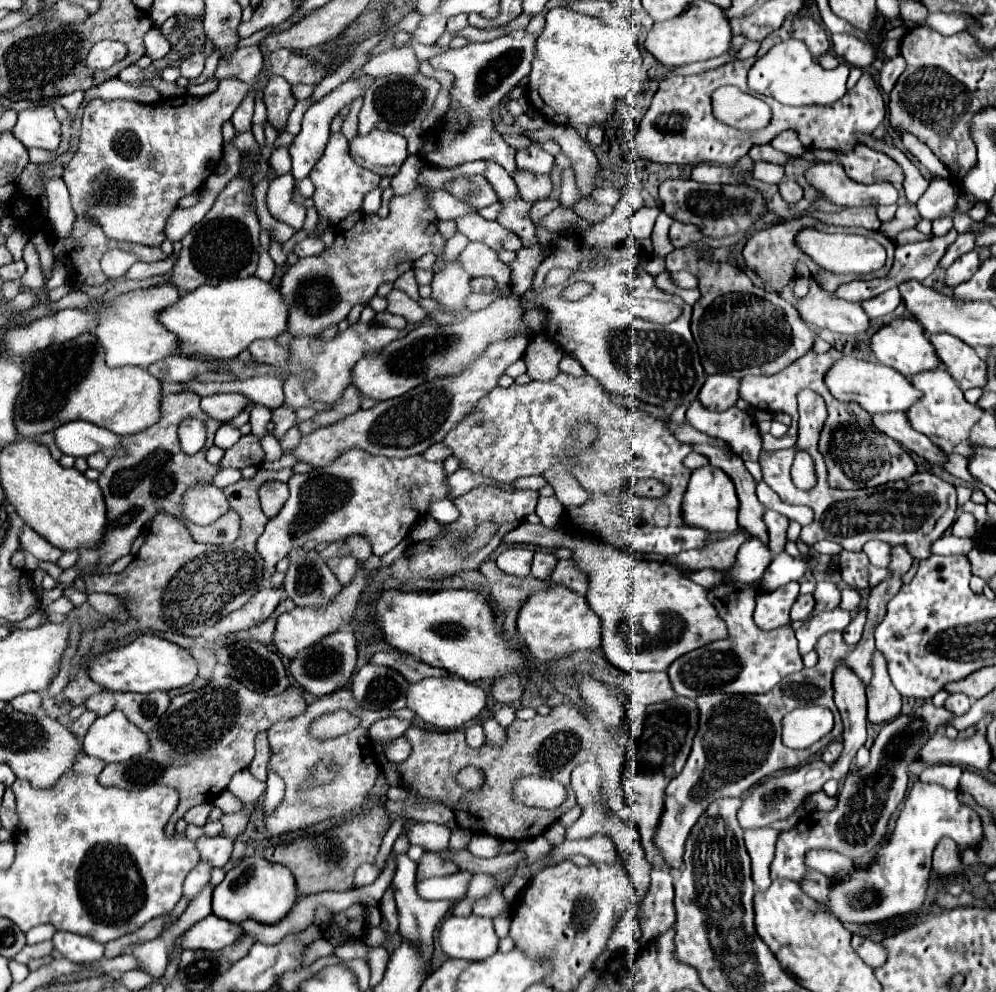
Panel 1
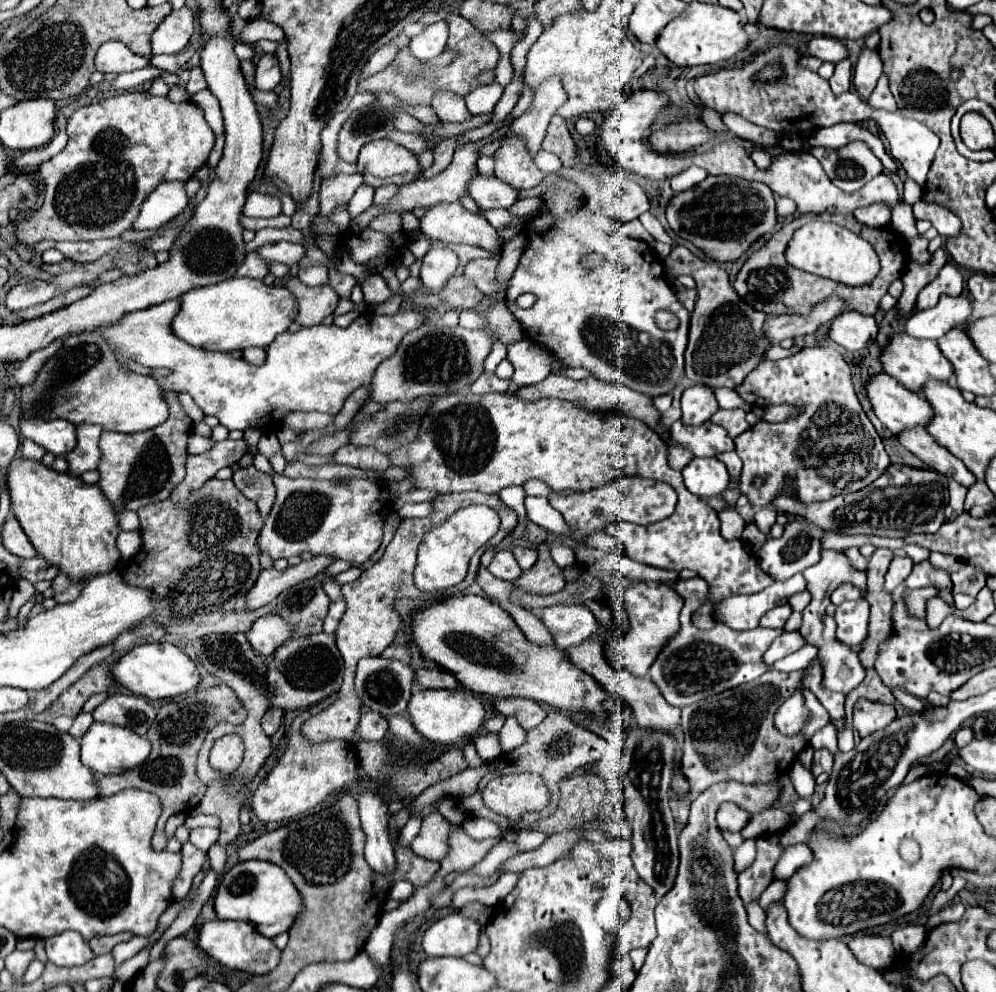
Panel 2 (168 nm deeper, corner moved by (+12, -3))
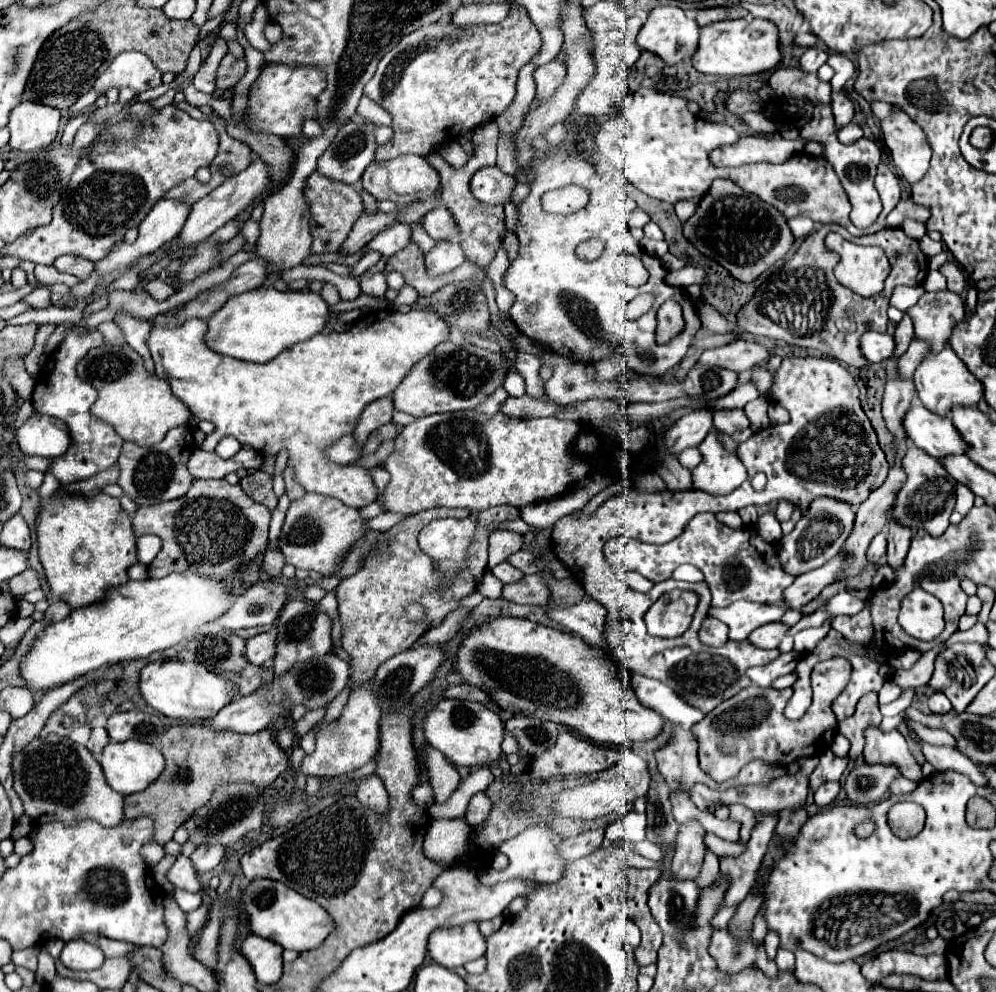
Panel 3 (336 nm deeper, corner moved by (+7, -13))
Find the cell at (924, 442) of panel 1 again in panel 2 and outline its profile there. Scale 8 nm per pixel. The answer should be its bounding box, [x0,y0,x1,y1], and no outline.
[896,427,976,487]

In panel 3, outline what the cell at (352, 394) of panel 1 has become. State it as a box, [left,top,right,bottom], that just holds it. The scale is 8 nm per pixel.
[353,397,393,445]

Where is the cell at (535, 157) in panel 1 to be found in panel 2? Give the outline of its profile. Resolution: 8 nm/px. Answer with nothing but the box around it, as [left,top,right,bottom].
[508,77,566,157]

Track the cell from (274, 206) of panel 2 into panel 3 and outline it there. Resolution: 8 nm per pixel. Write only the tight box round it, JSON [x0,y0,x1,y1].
[243,219,259,245]

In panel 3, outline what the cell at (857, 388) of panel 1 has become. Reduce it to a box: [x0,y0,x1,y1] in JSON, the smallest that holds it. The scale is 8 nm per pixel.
[903,403,967,459]

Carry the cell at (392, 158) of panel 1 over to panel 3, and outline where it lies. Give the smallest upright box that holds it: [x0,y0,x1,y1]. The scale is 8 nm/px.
[361,155,441,207]

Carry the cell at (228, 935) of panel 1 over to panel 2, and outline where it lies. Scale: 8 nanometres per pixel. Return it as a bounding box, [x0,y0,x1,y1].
[198,919,280,975]

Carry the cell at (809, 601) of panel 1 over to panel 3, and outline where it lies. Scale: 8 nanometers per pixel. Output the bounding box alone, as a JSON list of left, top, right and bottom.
[749,623,787,649]

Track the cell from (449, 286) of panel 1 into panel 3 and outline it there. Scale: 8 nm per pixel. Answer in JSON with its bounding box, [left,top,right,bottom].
[425,241,465,275]

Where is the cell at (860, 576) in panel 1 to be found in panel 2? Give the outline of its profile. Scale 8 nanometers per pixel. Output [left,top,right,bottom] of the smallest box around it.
[832,583,862,605]

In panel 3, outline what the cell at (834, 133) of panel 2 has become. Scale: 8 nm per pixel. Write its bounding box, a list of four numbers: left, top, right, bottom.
[837,123,863,145]

